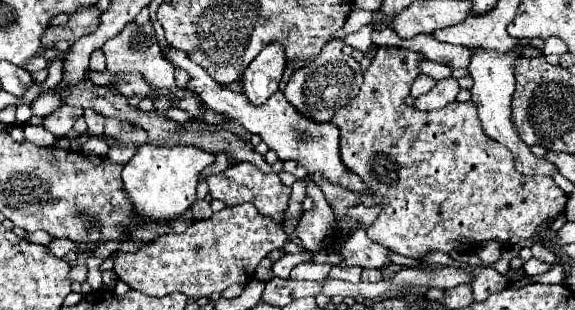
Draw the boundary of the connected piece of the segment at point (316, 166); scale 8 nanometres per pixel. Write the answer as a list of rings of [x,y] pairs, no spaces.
[[[167,46],[165,48],[165,58],[173,64],[173,66],[179,66],[183,68],[185,72],[191,74],[191,80],[189,80],[189,90],[193,90],[195,94],[201,96],[201,100],[217,110],[217,112],[223,112],[227,116],[231,116],[233,120],[237,120],[245,130],[249,130],[251,134],[259,134],[261,140],[269,146],[269,150],[275,150],[277,156],[281,160],[295,160],[299,164],[303,164],[309,172],[321,172],[325,174],[331,182],[343,186],[343,188],[349,188],[349,190],[357,190],[357,192],[365,192],[365,184],[353,174],[349,172],[343,162],[341,162],[341,156],[339,156],[339,130],[331,124],[331,122],[325,122],[325,124],[317,124],[305,116],[301,116],[283,96],[283,92],[275,92],[263,106],[255,106],[255,104],[249,104],[249,100],[243,96],[243,94],[237,94],[237,92],[231,92],[227,88],[221,88],[217,82],[213,82],[213,78],[201,68],[197,66],[195,62],[189,60],[189,56],[181,50],[175,50],[173,46]]]

